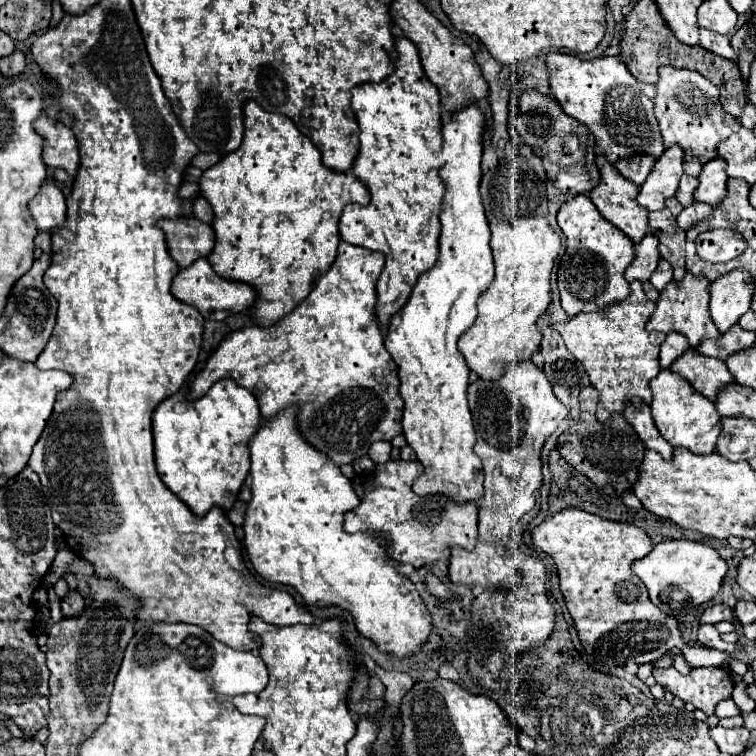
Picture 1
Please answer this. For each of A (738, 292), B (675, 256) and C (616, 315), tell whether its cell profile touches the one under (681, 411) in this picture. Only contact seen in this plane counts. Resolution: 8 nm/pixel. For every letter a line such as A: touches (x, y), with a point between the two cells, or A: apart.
A: apart
B: apart
C: touches (650, 387)

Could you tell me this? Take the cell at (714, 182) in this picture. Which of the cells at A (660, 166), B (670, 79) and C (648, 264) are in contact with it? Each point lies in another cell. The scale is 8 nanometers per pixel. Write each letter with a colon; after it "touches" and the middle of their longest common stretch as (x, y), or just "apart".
A: apart
B: touches (704, 164)
C: apart

